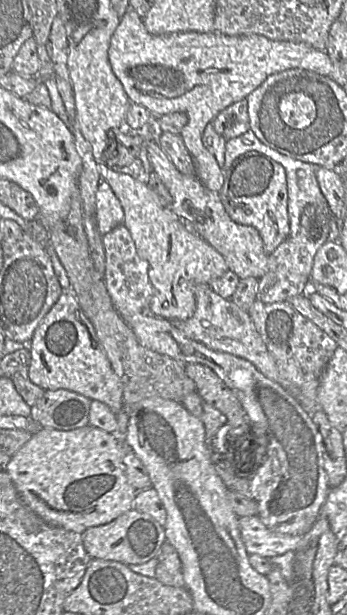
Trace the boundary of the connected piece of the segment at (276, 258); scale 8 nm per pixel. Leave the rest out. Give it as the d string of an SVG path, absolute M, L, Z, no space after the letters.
M308 204L301 215L301 228L294 237L288 237L268 257L266 274L259 279L256 300L263 303L288 301L310 289L313 261L318 249L328 242L331 211L318 204Z

